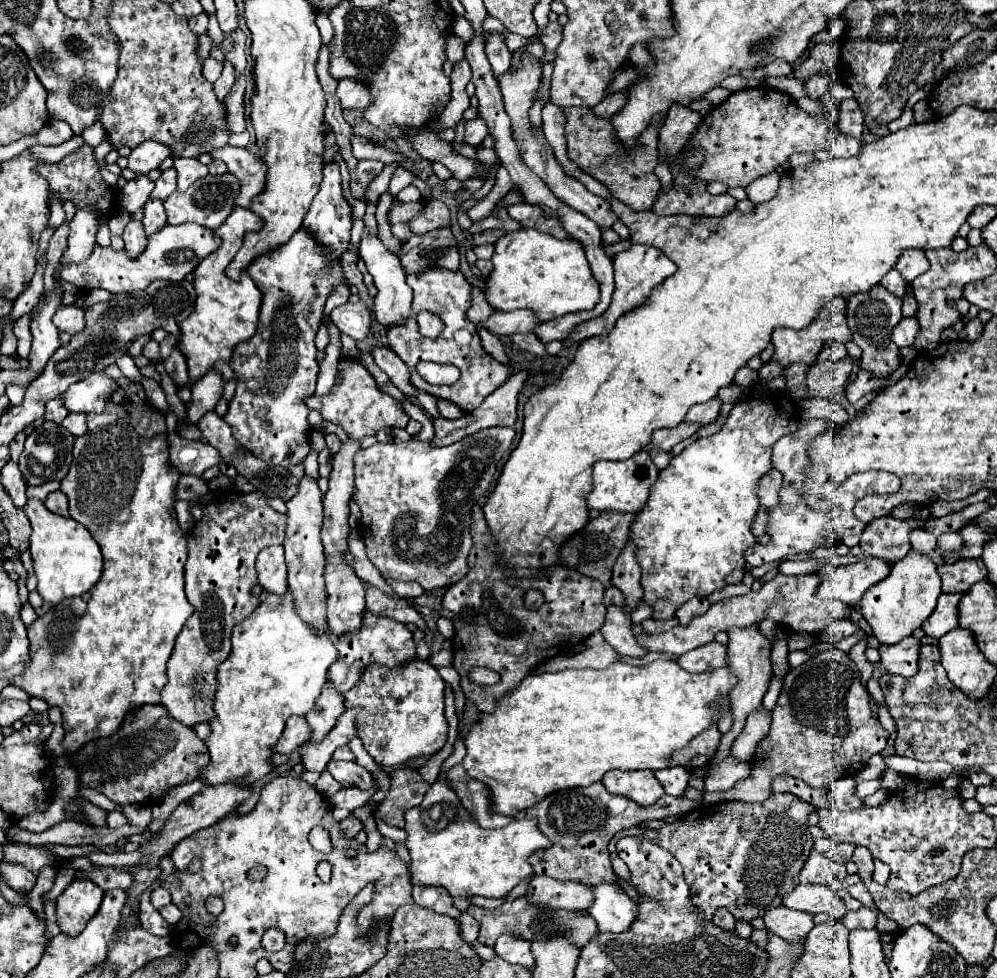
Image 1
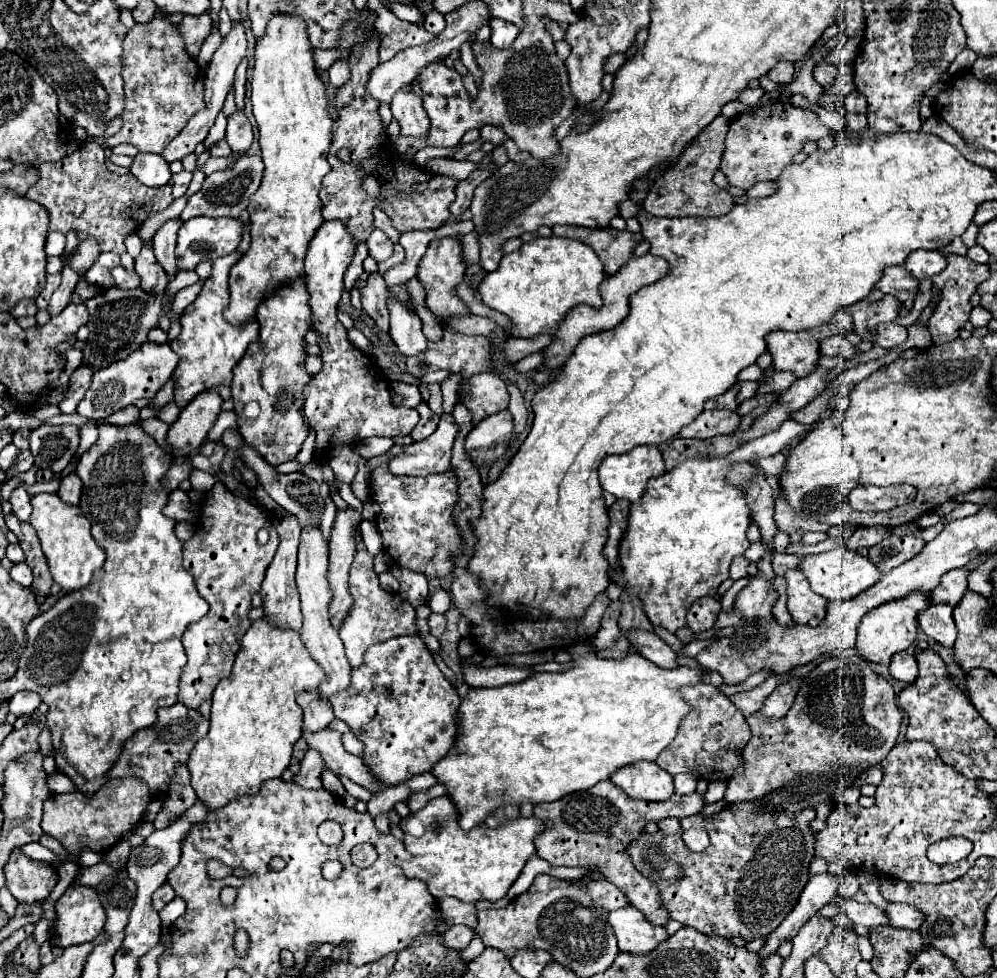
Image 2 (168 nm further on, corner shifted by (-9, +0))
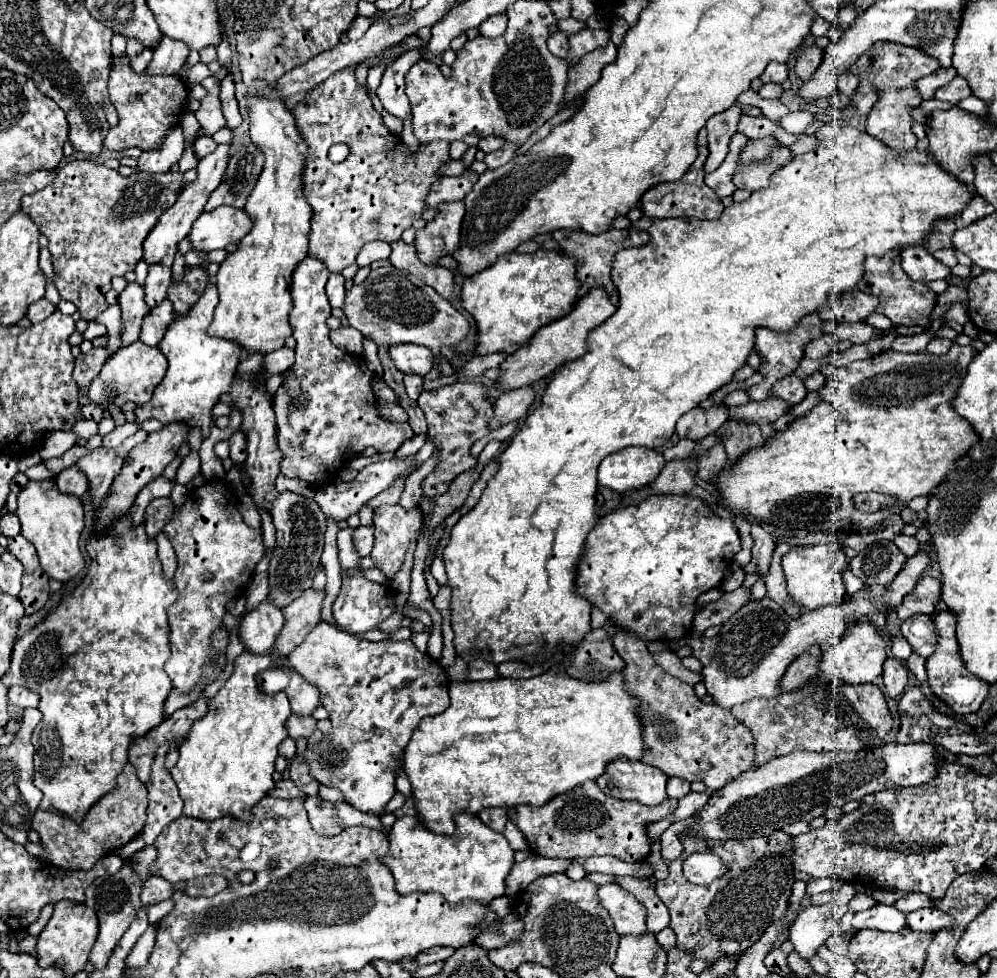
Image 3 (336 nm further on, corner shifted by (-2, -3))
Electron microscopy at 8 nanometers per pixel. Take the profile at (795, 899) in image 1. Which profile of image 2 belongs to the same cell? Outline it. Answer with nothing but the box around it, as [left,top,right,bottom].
[836,897,888,927]

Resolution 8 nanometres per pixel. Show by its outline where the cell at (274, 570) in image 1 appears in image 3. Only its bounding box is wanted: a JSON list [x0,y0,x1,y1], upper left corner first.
[241,598,283,654]

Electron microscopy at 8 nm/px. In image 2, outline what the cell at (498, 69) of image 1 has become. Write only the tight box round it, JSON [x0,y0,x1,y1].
[490,19,518,49]

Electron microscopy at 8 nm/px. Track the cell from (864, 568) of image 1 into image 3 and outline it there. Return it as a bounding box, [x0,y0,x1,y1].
[781,544,849,610]

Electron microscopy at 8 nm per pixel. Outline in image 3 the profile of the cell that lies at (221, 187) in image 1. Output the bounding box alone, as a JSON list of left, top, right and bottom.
[205,144,263,212]

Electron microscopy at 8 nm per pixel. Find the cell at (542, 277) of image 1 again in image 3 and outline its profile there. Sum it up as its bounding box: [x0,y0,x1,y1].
[461,248,579,354]

